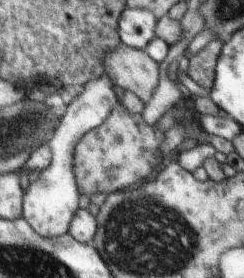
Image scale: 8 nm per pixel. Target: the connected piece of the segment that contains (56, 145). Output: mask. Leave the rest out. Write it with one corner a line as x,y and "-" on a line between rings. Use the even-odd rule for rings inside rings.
108,75
86,83
59,120
59,126
53,131
46,145
51,149
53,157
46,170
39,173
36,181
29,183
28,191
23,195
23,218
30,223
34,231
42,237
55,238
69,233
74,214
77,213
80,195
75,173
73,171
73,149
75,143
88,131
97,128
119,103
114,83

